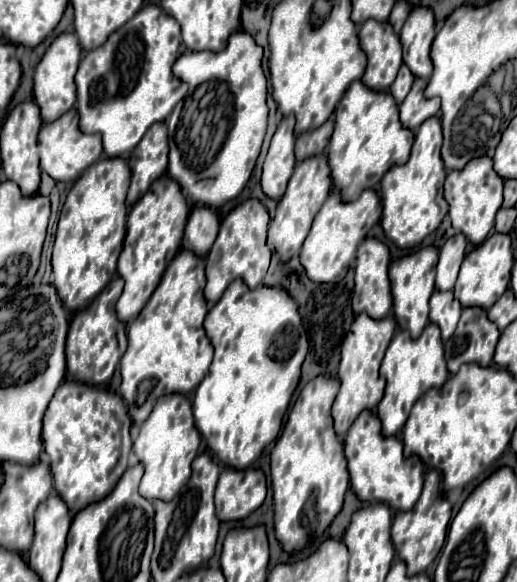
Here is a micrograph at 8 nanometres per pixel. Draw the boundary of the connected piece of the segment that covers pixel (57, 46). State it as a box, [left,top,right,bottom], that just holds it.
[34,33,82,123]

